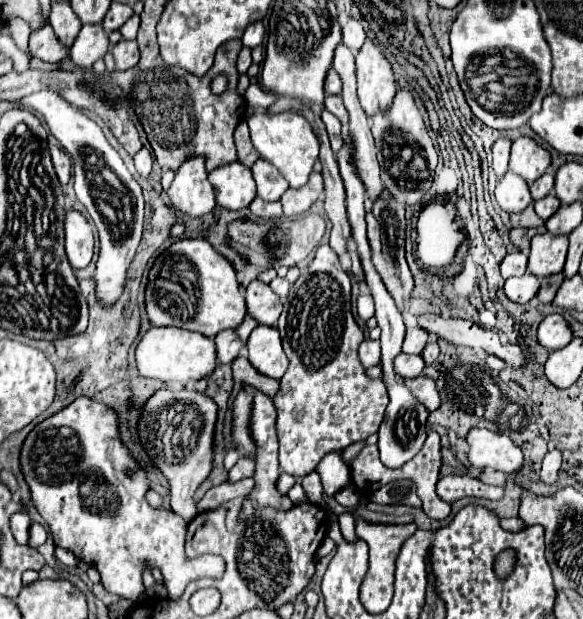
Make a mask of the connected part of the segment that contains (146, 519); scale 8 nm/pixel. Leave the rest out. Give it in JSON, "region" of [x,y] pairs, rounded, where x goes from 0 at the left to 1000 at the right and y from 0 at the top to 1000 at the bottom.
{"region":[[[130,643],[120,656],[93,669],[89,675],[65,685],[45,708],[38,721],[38,763],[55,795],[55,811],[62,814],[65,827],[86,850],[93,879],[127,892],[127,898],[151,914],[161,914],[172,931],[175,943],[189,960],[209,963],[216,969],[233,973],[247,956],[244,943],[244,921],[271,918],[278,921],[288,966],[305,966],[322,940],[343,931],[377,934],[384,924],[381,900],[364,895],[348,897],[326,905],[316,893],[319,871],[317,840],[298,827],[288,824],[264,824],[250,811],[254,795],[254,769],[237,753],[230,737],[209,717],[206,708],[206,685],[199,662],[185,659],[175,649],[158,643]]]}

